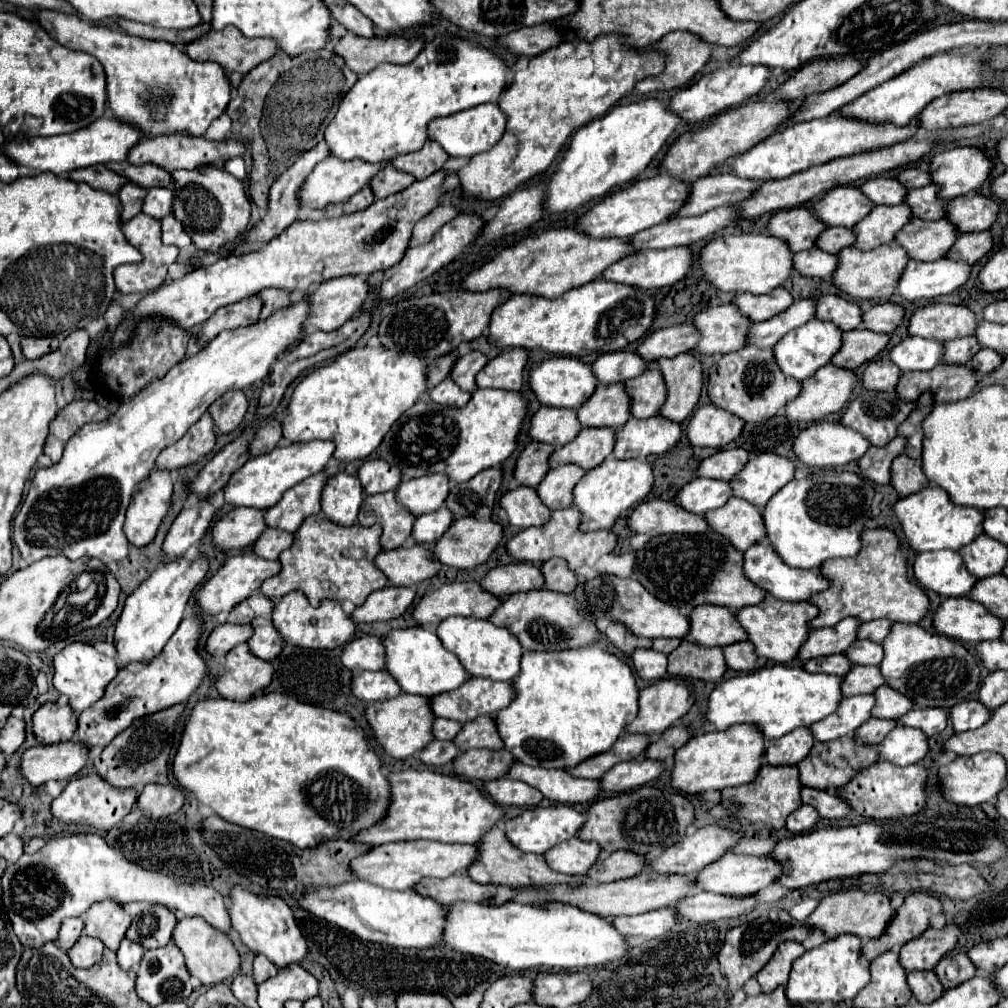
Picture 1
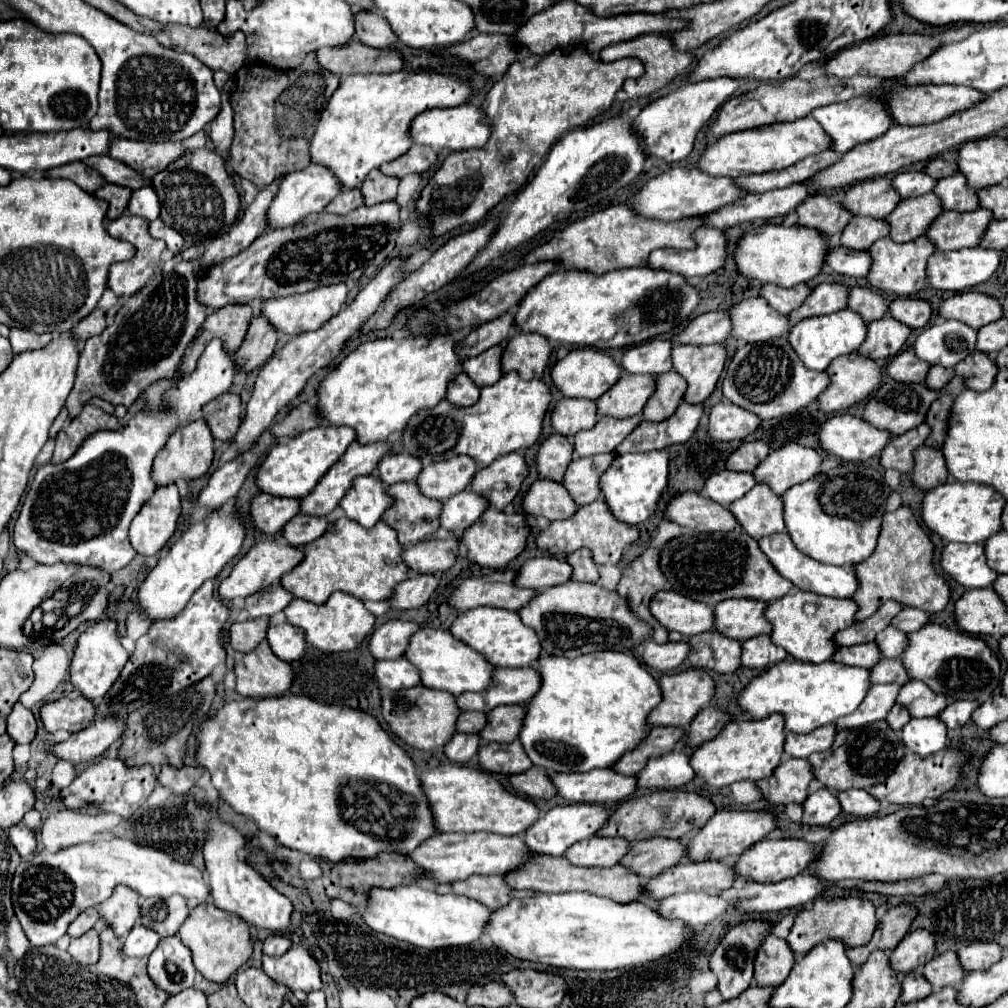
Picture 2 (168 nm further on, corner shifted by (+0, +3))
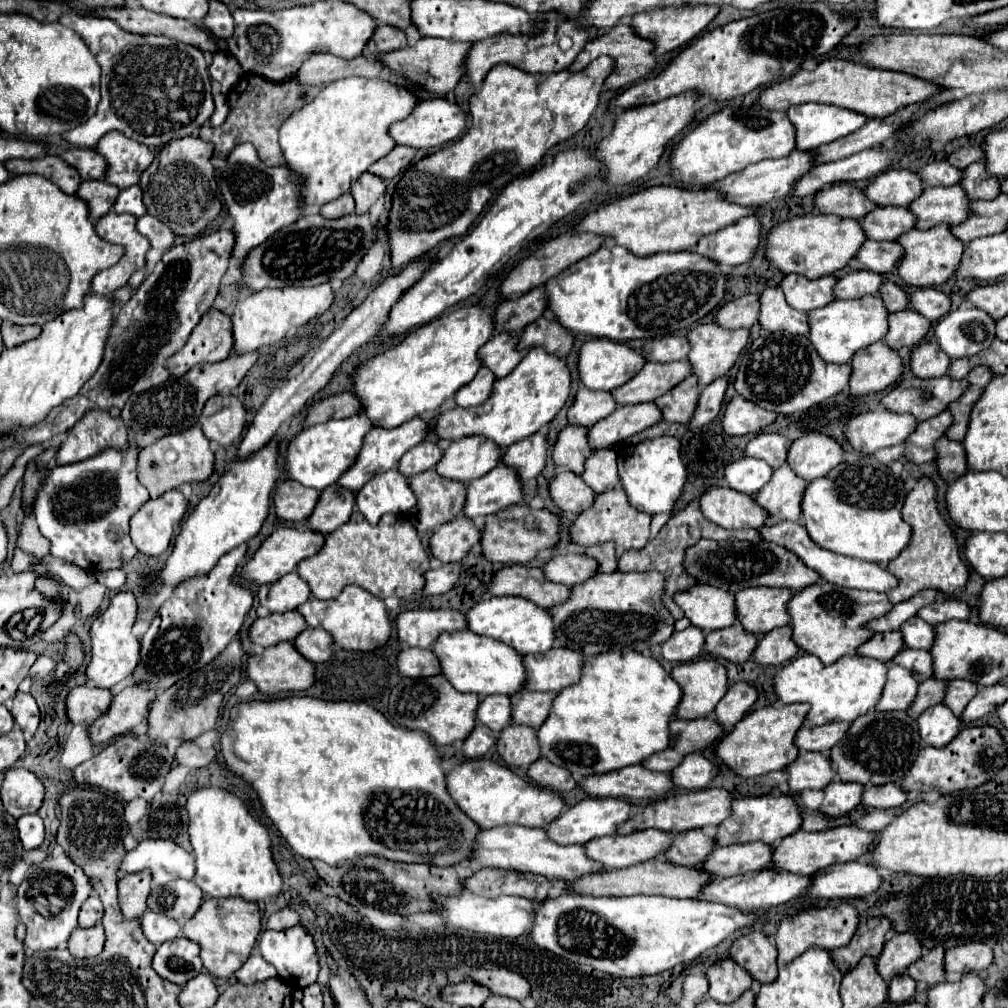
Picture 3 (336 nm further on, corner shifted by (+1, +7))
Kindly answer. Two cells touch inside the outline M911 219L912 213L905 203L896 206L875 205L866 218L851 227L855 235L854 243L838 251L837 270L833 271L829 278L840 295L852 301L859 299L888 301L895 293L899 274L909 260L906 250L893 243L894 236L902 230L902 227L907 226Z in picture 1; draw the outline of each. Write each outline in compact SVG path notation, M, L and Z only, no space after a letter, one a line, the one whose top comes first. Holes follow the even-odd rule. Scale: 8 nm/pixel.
M905 203L896 206L875 205L866 218L851 227L855 235L852 247L869 251L893 242L894 236L907 226L912 213Z
M893 242L869 251L861 251L848 246L838 251L837 259L837 270L833 271L829 281L839 290L840 295L852 301L869 299L877 302L888 301L895 293L899 274L909 260L906 250Z

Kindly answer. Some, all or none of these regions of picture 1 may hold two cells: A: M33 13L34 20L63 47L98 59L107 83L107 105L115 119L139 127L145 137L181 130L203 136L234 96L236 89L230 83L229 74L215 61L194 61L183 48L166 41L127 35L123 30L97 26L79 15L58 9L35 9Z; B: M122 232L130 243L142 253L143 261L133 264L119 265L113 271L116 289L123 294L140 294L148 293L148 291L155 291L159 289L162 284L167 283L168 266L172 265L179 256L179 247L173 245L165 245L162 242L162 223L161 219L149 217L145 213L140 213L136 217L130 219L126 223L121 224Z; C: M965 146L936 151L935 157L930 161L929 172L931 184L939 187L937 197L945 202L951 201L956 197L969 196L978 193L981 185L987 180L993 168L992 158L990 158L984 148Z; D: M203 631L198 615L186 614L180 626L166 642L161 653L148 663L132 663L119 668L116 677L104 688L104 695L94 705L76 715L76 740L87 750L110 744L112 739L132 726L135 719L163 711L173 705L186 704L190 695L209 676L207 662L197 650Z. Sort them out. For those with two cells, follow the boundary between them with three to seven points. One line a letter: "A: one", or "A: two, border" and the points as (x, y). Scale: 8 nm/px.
A: one
B: one
C: one
D: one

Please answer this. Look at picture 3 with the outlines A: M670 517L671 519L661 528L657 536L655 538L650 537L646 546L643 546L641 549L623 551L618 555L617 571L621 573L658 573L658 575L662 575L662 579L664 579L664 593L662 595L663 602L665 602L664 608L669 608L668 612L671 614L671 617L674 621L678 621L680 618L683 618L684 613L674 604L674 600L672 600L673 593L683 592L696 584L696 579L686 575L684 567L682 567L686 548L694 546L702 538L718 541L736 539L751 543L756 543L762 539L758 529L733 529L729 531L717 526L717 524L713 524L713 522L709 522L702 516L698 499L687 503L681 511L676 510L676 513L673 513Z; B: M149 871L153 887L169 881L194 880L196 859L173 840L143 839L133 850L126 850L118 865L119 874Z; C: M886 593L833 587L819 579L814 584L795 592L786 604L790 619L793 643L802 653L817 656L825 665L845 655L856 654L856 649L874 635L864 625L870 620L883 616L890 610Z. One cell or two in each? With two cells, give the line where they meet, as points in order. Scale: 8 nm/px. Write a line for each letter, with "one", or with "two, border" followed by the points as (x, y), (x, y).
A: one
B: one
C: one

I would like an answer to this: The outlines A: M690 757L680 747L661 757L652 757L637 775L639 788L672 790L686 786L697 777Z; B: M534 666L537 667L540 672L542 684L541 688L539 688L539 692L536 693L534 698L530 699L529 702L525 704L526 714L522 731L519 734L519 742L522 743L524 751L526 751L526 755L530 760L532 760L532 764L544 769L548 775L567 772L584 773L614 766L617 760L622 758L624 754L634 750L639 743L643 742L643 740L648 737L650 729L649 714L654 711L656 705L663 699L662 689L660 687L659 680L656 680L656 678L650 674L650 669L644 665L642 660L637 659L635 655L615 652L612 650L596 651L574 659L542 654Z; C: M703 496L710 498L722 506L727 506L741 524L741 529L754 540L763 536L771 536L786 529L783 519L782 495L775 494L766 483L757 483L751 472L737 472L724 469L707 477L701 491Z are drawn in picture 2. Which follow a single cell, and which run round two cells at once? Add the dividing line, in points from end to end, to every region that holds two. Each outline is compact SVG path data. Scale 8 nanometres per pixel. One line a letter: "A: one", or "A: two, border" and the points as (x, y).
A: one
B: one
C: two, border (757, 483), (744, 495), (727, 506)

